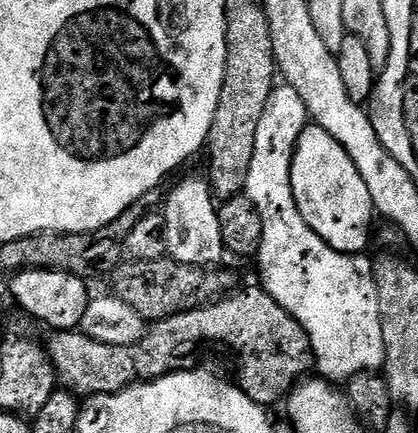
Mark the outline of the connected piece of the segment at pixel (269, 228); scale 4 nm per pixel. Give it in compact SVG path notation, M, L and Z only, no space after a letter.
M280 83L275 86L270 95L270 99L266 99L266 107L262 111L262 119L258 119L258 135L254 135L254 157L250 159L250 173L246 175L246 183L244 184L244 193L254 203L254 207L258 207L258 215L262 215L262 243L258 254L258 262L260 261L260 281L259 284L274 299L274 303L278 303L278 307L282 307L294 319L298 319L298 323L306 331L308 342L312 348L312 356L314 358L314 369L321 378L327 379L332 383L344 383L348 378L356 377L359 373L369 371L380 371L384 367L384 340L382 339L382 315L378 307L378 287L376 286L376 274L374 272L373 258L364 253L343 253L334 247L330 247L321 239L315 231L306 223L306 219L302 219L302 215L296 206L296 200L292 194L292 157L296 154L296 144L302 135L302 131L307 129L310 124L310 118L306 111L306 103L302 103L298 91L294 91L294 87L290 87L286 83Z

